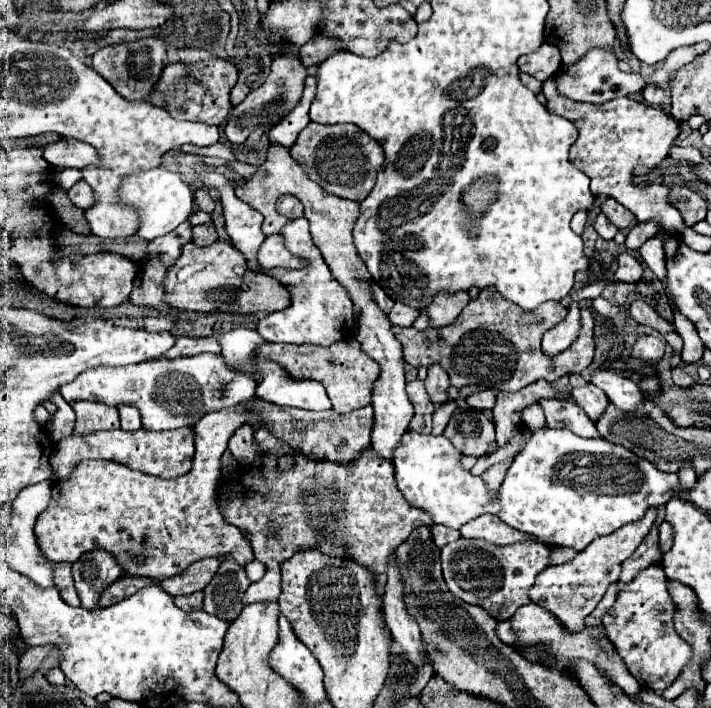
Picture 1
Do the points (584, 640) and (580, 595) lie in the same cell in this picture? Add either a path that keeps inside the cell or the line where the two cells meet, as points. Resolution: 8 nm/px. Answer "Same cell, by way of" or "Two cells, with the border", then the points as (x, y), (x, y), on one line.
Two cells, with the border (555, 616), (560, 620), (562, 626), (565, 626), (572, 632), (579, 632), (583, 630), (584, 620), (602, 601), (607, 590)

